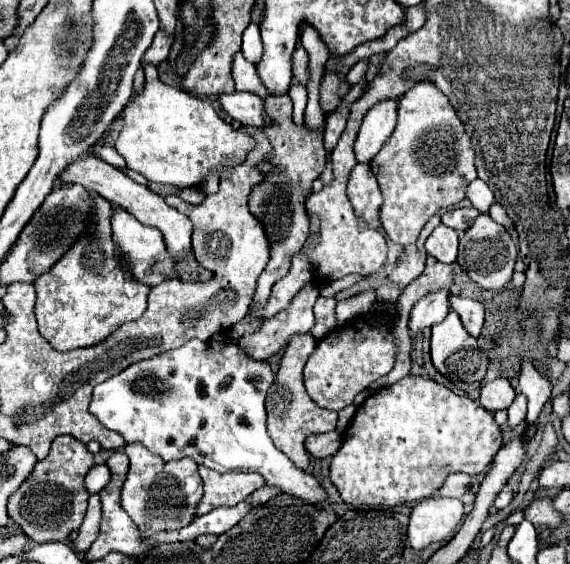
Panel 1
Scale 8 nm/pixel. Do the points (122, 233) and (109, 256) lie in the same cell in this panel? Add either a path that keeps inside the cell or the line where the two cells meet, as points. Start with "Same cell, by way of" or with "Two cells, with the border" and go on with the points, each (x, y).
Two cells, with the border (111, 202), (113, 210), (111, 225), (114, 244), (122, 253), (123, 263), (128, 272), (137, 281), (140, 281), (143, 285), (148, 285), (150, 288)

